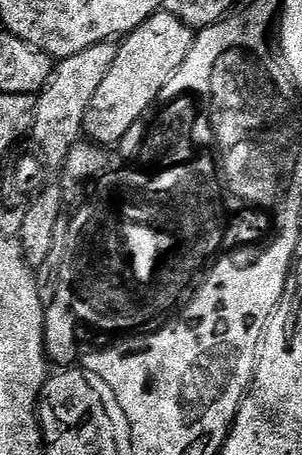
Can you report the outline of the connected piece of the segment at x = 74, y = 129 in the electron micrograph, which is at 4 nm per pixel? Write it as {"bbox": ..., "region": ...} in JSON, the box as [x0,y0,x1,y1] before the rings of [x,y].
{"bbox":[31,41,118,169],"region":[[[113,41],[100,43],[60,60],[53,68],[49,83],[37,95],[31,139],[45,150],[46,161],[56,169],[64,164],[69,150],[82,138],[87,105],[91,105],[95,89],[99,89],[103,77],[107,77],[107,69],[115,62],[117,48],[118,44]]]}

